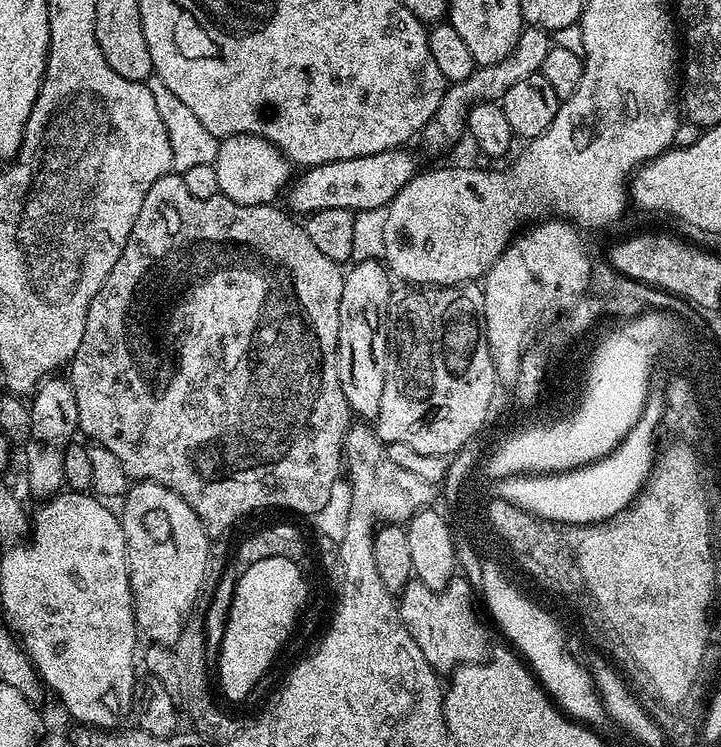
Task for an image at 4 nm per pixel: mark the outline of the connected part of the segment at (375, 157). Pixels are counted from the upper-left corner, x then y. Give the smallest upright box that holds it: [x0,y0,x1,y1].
[287,147,418,214]

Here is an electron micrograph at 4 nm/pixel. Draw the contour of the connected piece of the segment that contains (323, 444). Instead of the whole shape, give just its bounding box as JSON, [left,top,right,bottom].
[66,174,350,538]

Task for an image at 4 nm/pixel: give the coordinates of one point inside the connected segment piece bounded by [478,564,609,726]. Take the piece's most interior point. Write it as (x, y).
(541, 643)

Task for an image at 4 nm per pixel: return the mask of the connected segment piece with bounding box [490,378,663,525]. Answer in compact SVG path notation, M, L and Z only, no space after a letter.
M653 379L637 424L608 456L568 472L502 478L490 488L496 491L496 496L504 496L504 500L512 500L512 504L524 504L524 508L532 508L532 512L540 512L540 516L556 516L555 524L595 524L596 521L611 519L636 498L652 472L658 452L656 427L660 419L662 394L662 380Z

